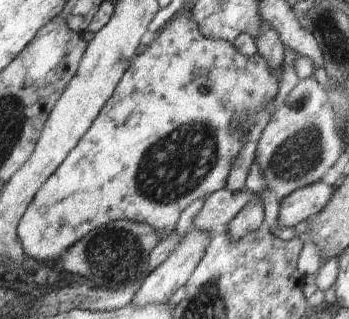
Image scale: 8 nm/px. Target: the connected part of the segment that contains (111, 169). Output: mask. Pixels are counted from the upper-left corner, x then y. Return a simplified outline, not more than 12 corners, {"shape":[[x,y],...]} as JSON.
{"shape":[[173,17],[20,218],[56,261],[176,229],[282,67]]}

